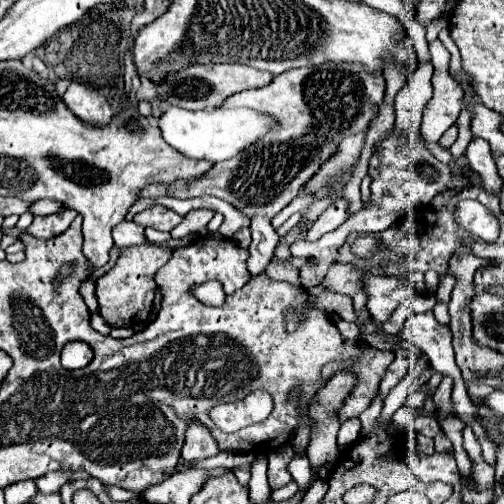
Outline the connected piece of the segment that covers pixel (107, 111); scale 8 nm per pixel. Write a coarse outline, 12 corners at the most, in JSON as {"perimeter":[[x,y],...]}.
{"perimeter":[[72,82],[62,98],[84,124],[110,124],[114,110],[96,88]]}

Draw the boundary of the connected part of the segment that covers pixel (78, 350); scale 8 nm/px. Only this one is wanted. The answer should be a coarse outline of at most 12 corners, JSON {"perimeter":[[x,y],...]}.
{"perimeter":[[68,342],[62,348],[66,370],[84,368],[90,348],[84,342]]}

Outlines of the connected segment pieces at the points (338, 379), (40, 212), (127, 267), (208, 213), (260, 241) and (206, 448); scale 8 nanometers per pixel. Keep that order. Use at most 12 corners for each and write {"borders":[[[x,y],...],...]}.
{"borders":[[[340,372],[318,390],[310,416],[316,422],[308,446],[312,484],[318,468],[336,460],[338,410],[356,384]],[[38,200],[30,212],[36,216],[62,212],[66,206],[56,200]],[[126,248],[98,280],[110,326],[148,318],[170,248]],[[194,210],[184,216],[182,224],[170,232],[182,238],[188,232],[208,234],[212,210]],[[326,62],[232,94],[272,132],[196,180],[140,198],[226,200],[252,220],[248,270],[278,246],[270,220],[368,130],[384,80]],[[198,420],[186,428],[182,460],[216,456],[212,432]]]}

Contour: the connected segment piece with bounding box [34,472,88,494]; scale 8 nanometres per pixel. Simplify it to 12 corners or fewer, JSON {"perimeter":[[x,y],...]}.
{"perimeter":[[50,472],[36,478],[38,492],[54,494],[66,482],[86,480],[86,472]]}

